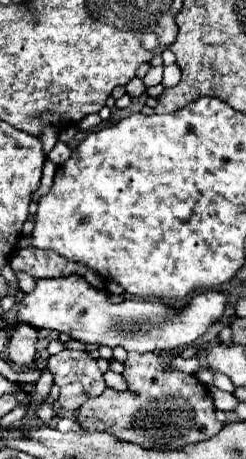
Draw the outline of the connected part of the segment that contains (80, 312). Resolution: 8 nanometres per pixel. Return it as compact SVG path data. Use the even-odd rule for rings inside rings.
M67 275L59 279L37 279L35 289L25 293L17 305L17 321L25 321L35 329L65 333L85 345L105 345L111 349L121 345L125 351L137 353L171 353L173 349L183 349L199 339L223 317L227 305L229 297L221 291L199 293L191 297L183 309L173 309L155 299L125 299L113 303L107 291L91 287L79 275Z

